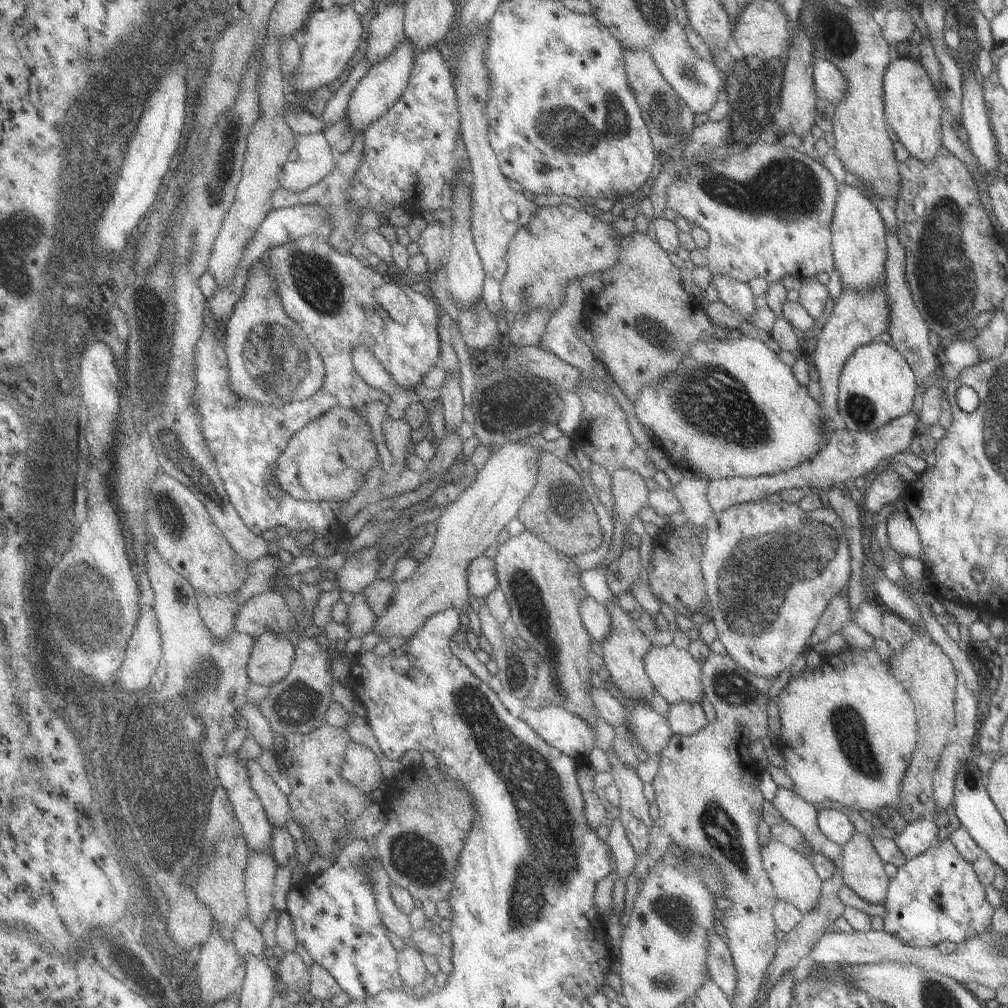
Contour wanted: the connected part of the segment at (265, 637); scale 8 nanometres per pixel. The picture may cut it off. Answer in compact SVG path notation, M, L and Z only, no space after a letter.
M266 630L257 638L248 662L252 682L270 687L283 680L296 662L296 648L282 633Z

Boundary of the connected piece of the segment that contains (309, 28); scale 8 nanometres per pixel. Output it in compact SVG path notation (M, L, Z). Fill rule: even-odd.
M353 3L343 5L334 4L329 9L317 9L303 29L305 44L302 52L302 61L294 77L296 94L313 91L325 84L331 84L345 70L350 69L351 58L355 56L361 44L361 15L353 9Z

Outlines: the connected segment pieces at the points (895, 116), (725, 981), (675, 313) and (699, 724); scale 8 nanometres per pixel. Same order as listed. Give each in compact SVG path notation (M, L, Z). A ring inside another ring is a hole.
M909 56L892 60L882 76L883 114L886 127L891 127L909 157L927 162L942 146L940 143L940 96L933 90L925 70Z
M716 933L709 935L710 949L708 954L708 969L715 981L733 1000L738 983L738 972L734 965L732 952L727 938Z
M641 231L618 239L622 246L619 262L601 274L604 288L595 300L591 300L591 306L595 304L596 310L594 322L591 324L588 319L583 319L583 326L586 326L593 336L591 348L596 358L606 365L623 394L631 402L635 402L645 385L657 385L674 373L695 343L720 336L733 339L742 334L739 329L733 329L724 335L717 330L718 327L708 317L698 298L683 288L681 270L671 262L668 252L657 239L650 238L649 234Z
M680 702L670 705L668 719L674 734L692 735L709 724L700 703Z

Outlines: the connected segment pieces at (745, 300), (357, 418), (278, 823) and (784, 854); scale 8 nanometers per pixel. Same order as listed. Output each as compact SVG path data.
M726 274L715 275L712 285L718 290L720 300L737 313L741 322L751 321L756 311L756 296L751 286Z
M337 407L297 431L276 462L279 486L297 500L346 503L363 484L379 479L385 454L377 450L371 429L361 413Z
M248 760L246 765L252 780L252 787L260 796L272 825L274 828L285 827L289 820L293 820L288 796L277 786L275 780L258 760Z
M769 840L762 848L762 859L772 883L776 888L779 901L785 901L799 909L799 912L812 911L819 903L820 887L823 881L815 873L809 856L803 856L789 848L783 841Z

